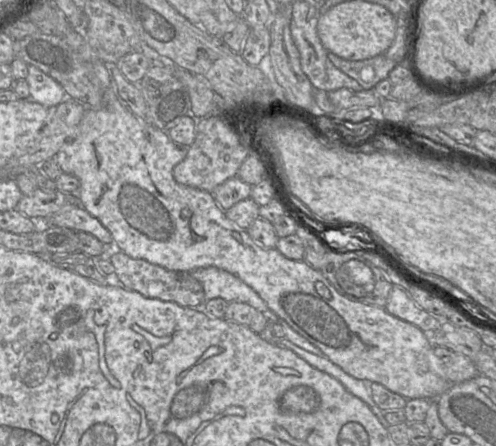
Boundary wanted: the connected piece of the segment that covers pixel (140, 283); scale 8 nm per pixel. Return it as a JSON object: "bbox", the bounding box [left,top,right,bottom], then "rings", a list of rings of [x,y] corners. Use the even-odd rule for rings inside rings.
{"bbox":[108,250,205,308],"rings":[[[111,250],[108,258],[115,268],[114,281],[126,289],[137,291],[145,297],[172,301],[183,307],[202,308],[205,293],[199,281],[190,272],[168,270],[144,259],[135,259],[120,250]]]}

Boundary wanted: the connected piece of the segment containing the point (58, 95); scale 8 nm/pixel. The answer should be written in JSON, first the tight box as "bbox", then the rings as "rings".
{"bbox":[28,65,67,108],"rings":[[[28,65],[30,99],[47,108],[54,108],[67,98],[63,87],[34,65]]]}

